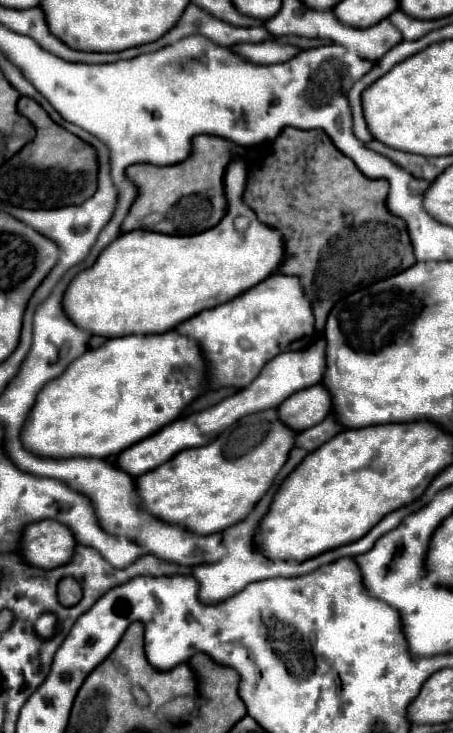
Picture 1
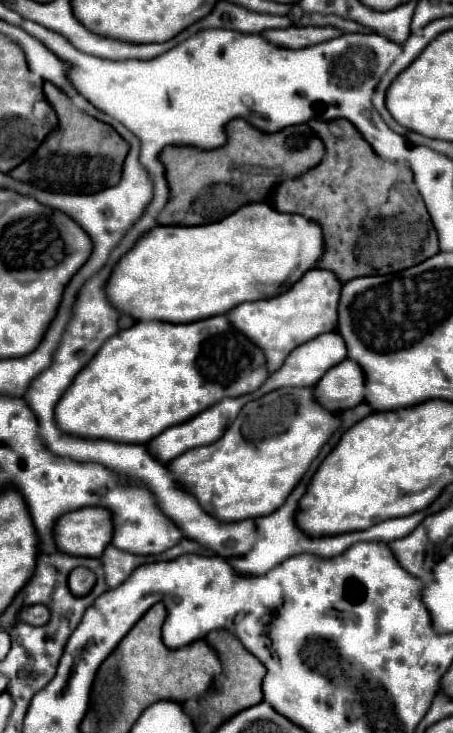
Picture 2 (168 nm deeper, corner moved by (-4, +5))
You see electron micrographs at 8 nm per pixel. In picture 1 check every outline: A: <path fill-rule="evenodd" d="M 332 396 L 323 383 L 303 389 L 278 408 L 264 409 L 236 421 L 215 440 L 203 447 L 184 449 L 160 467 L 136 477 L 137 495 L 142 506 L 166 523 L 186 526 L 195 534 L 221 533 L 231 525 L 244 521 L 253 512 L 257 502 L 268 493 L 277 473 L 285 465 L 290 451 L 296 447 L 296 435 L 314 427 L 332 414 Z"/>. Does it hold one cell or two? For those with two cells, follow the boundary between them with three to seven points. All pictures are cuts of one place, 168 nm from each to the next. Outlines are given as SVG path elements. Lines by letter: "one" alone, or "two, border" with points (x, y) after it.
A: two, border (278, 408), (279, 417), (298, 431)

